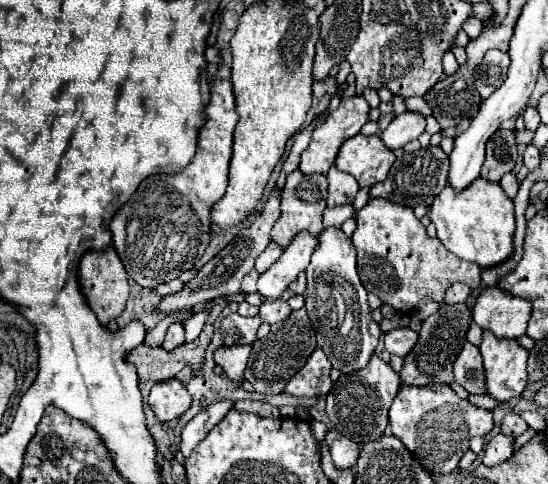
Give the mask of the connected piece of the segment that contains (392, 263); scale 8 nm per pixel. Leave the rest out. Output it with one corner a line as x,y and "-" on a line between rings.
369,199
369,203
357,211
355,219
357,229
351,241
357,249
359,277
367,291
375,293
395,311
411,313
425,297
441,301
447,287
455,281
467,283
471,289
479,287
481,267
477,263
463,261
457,255
451,255
451,251
447,251
439,239
431,239
411,207
385,199

